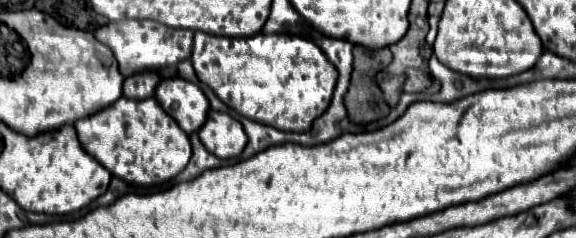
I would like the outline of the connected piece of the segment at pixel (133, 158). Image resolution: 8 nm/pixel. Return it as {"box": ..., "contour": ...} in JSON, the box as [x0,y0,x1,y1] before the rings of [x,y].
{"box":[74,98,192,186],"contour":[[[120,98],[116,104],[82,118],[74,124],[82,148],[112,172],[112,176],[122,178],[132,186],[160,186],[176,178],[188,164],[192,156],[190,140],[186,132],[168,116],[156,98],[148,100],[128,100]]]}

